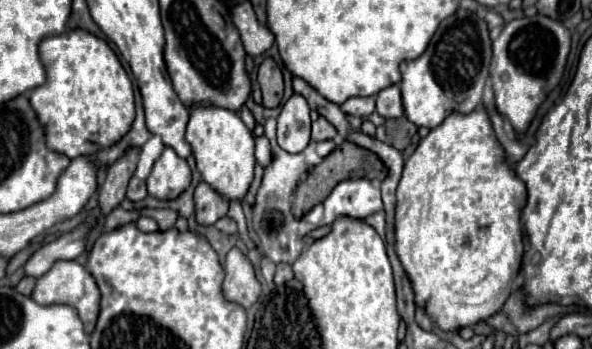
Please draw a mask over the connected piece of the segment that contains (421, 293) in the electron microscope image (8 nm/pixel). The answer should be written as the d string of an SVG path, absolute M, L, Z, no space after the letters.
M477 107L471 113L451 113L441 125L431 129L425 139L421 139L421 143L417 145L413 155L405 161L403 175L401 175L401 181L399 181L399 187L397 187L395 251L399 255L399 261L405 267L407 275L411 277L413 293L415 293L415 305L423 307L427 311L427 315L433 319L433 323L437 327L441 327L443 331L457 331L459 327L475 325L477 321L495 315L503 307L503 303L507 301L507 297L511 293L511 287L513 287L513 281L515 281L515 277L521 269L523 255L525 255L525 239L523 239L523 223L521 223L521 211L525 207L525 201L527 201L525 183L517 177L515 167L505 161L505 151L495 137L495 131L493 131L491 119L489 119L489 111L485 107Z

